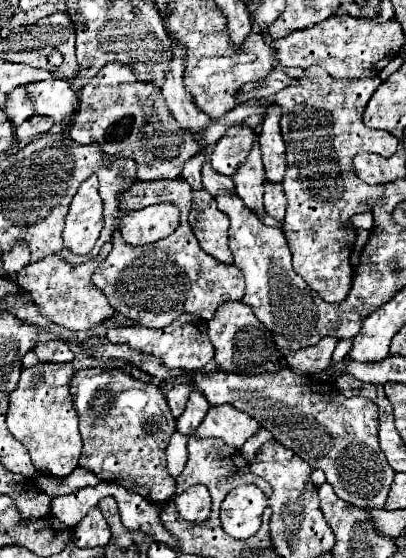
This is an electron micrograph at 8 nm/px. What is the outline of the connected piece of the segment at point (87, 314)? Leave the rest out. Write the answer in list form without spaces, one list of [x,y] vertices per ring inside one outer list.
[[[112,242],[105,243],[95,259],[81,263],[81,265],[71,265],[61,255],[49,255],[47,259],[41,259],[37,263],[29,263],[27,267],[23,267],[23,271],[17,273],[17,283],[29,293],[29,299],[37,305],[39,313],[47,317],[49,321],[75,329],[75,331],[93,329],[95,325],[103,323],[115,313],[113,307],[107,303],[103,291],[99,291],[91,283],[93,271],[99,267],[99,263],[107,257],[111,249]]]

